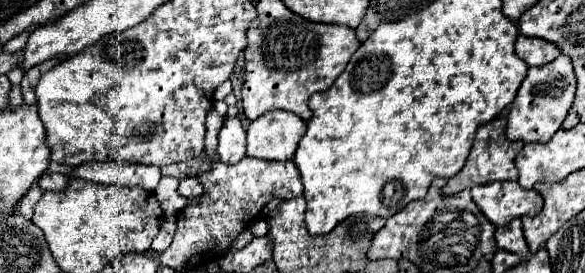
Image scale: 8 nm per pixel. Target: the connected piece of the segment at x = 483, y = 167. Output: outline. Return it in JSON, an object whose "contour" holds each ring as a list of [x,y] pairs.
{"contour":[[[491,123],[481,125],[477,129],[475,143],[467,157],[465,167],[453,179],[447,181],[445,189],[451,193],[459,193],[463,189],[471,189],[475,185],[485,185],[485,183],[493,183],[493,181],[517,181],[517,167],[515,167],[513,159],[521,151],[521,147],[523,147],[521,141],[509,141],[503,133],[495,131]]]}

